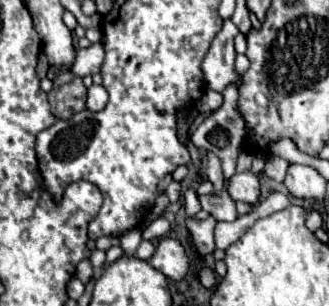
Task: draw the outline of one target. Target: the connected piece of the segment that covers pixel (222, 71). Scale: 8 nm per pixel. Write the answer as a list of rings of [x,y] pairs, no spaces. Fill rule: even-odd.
[[[225,21],[221,31],[215,35],[215,39],[213,39],[203,63],[201,63],[203,81],[213,91],[221,93],[233,81],[241,83],[241,79],[233,67],[235,65],[233,39],[237,33],[239,33],[239,29],[231,21]]]

